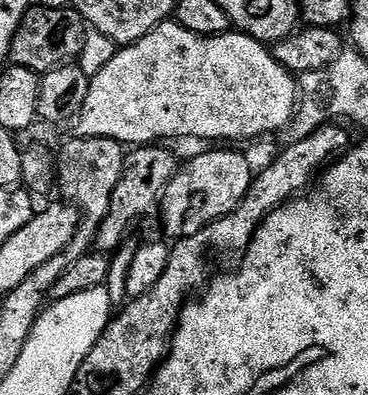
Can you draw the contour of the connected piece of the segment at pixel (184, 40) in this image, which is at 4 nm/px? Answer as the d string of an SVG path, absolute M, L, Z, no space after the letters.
M171 19L162 22L161 25L152 30L148 35L144 35L144 39L140 39L135 45L127 45L125 47L119 48L114 54L114 58L107 63L107 65L98 72L98 74L90 79L90 86L88 87L88 99L84 99L84 107L80 111L80 115L76 119L76 129L77 136L80 137L111 137L113 141L121 141L123 146L126 147L137 147L139 145L149 145L151 143L161 142L162 137L203 137L206 141L214 141L210 143L234 143L230 141L250 141L253 137L262 137L265 133L274 133L277 129L285 130L287 126L293 122L294 114L300 104L300 85L297 80L286 70L286 68L275 59L273 52L263 42L257 41L255 37L250 36L249 33L243 33L241 31L231 31L229 33L221 33L215 37L205 37L204 35L196 35L192 31L188 31L184 27L180 27L178 22Z

